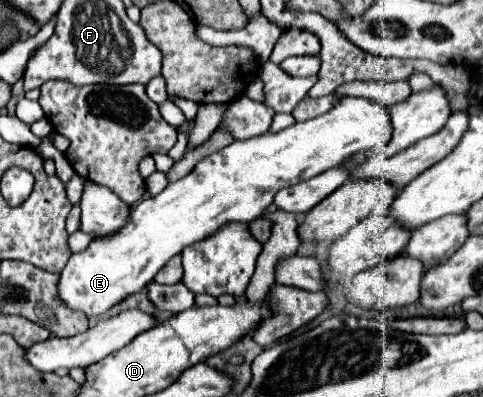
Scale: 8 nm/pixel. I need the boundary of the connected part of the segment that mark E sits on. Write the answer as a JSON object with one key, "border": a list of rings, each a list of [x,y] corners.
{"border":[[[344,96],[336,102],[336,106],[330,112],[326,112],[322,116],[316,116],[316,118],[304,120],[304,122],[296,122],[294,126],[280,130],[276,134],[268,132],[268,134],[262,134],[256,138],[248,138],[242,142],[238,140],[238,142],[228,144],[226,148],[200,160],[188,176],[184,176],[178,182],[168,184],[158,196],[142,200],[130,212],[128,226],[118,230],[114,236],[108,236],[102,240],[92,240],[88,250],[84,250],[80,254],[72,254],[66,268],[60,274],[60,282],[58,282],[60,298],[72,310],[82,310],[88,318],[104,314],[116,302],[142,290],[144,284],[150,284],[154,280],[154,276],[160,272],[160,268],[172,256],[180,254],[182,248],[186,248],[198,240],[204,240],[206,236],[214,234],[226,222],[250,222],[250,220],[260,218],[264,214],[264,210],[272,204],[274,194],[280,188],[294,186],[302,180],[322,174],[328,168],[340,166],[350,156],[354,156],[358,152],[382,148],[390,140],[390,132],[392,132],[390,114],[388,114],[386,106],[382,106],[376,100]]]}

